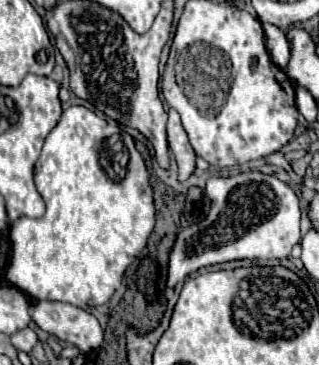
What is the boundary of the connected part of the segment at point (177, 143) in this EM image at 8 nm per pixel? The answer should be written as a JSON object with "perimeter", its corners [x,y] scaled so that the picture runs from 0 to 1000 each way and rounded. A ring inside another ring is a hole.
{"perimeter":[[[527,301],[527,400],[533,400],[533,416],[539,427],[552,433],[558,444],[558,460],[589,460],[589,471],[564,466],[564,493],[583,488],[608,455],[608,405],[596,400],[589,389],[589,373],[583,373],[583,356],[571,351],[571,334],[564,334],[564,312],[552,301]]]}

